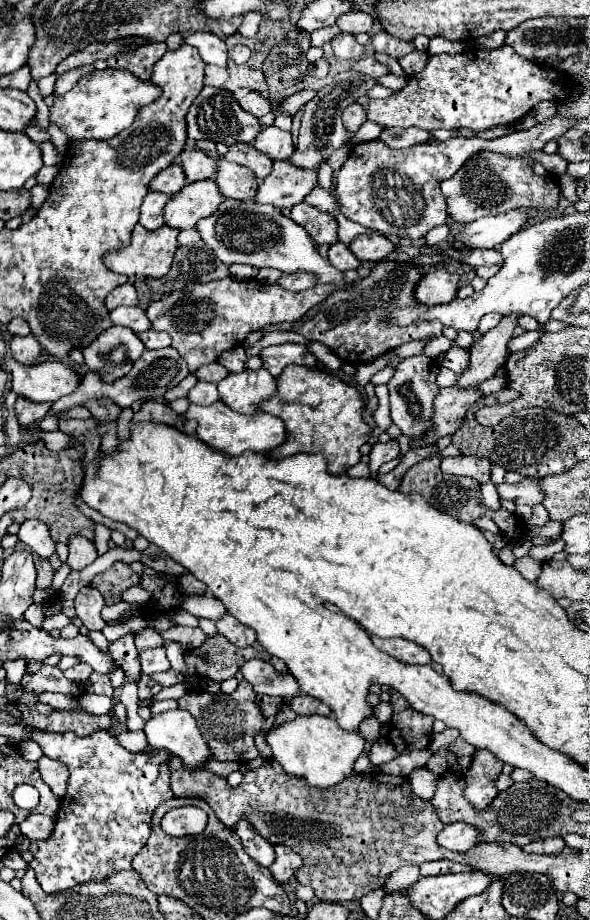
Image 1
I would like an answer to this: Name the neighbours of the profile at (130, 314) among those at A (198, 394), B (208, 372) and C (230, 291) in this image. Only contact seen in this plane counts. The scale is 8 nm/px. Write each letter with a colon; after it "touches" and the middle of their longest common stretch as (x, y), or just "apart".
A: apart
B: apart
C: touches (148, 318)

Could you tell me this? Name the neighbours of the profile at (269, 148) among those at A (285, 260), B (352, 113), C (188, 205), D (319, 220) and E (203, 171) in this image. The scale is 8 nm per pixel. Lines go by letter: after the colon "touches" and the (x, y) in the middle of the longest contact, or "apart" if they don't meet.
A: apart
B: apart
C: apart
D: apart
E: apart

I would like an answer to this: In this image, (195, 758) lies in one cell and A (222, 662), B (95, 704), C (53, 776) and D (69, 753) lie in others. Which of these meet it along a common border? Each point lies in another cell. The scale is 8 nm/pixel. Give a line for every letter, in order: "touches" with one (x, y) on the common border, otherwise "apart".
A: apart
B: apart
C: apart
D: touches (162, 750)

